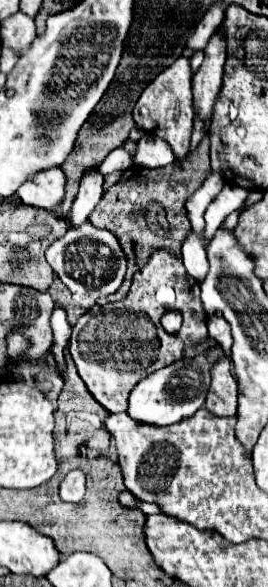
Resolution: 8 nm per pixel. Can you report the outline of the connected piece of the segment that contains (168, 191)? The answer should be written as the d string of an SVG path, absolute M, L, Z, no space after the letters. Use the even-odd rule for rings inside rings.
M204 135L202 143L192 153L192 159L188 159L182 165L170 165L170 175L174 177L174 183L166 183L166 167L160 167L160 169L144 169L142 167L142 169L136 169L136 173L132 173L132 169L130 169L130 173L124 175L124 179L120 183L116 183L112 189L108 189L108 193L96 205L96 209L90 215L90 223L94 227L98 227L98 229L108 229L108 231L110 229L120 229L116 233L124 233L124 237L120 241L124 241L124 253L126 253L130 263L148 261L150 253L154 253L156 249L162 249L162 251L168 251L168 253L180 257L180 247L182 247L184 239L190 235L190 231L192 231L184 205L194 195L194 191L204 183L204 179L210 175L210 155L208 155L208 149L210 149L210 139L208 139L208 135ZM136 203L144 209L144 217L140 221L132 221L130 219L130 213L134 211Z

